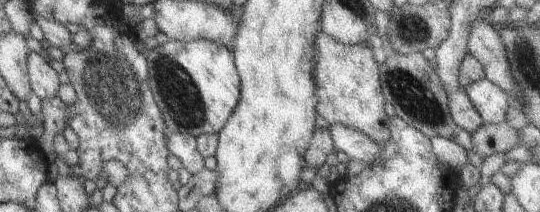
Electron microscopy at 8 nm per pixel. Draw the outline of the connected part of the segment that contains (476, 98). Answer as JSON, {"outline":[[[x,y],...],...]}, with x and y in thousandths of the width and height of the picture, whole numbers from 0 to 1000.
{"outline":[[[896,368],[856,415],[893,580],[924,585],[935,566],[941,462],[928,415],[920,415]]]}

